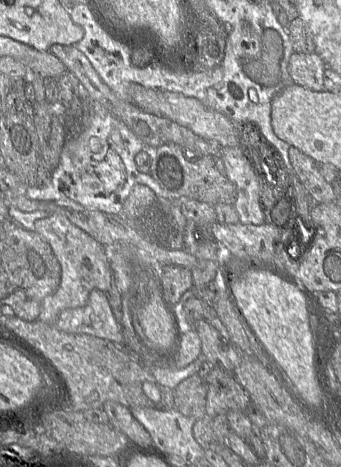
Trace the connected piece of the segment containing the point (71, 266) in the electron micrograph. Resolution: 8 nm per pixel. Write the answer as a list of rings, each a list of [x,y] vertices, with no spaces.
[[[51,214],[35,221],[34,231],[47,241],[61,266],[61,281],[58,289],[41,302],[38,320],[55,323],[58,315],[66,309],[85,306],[90,292],[99,289],[108,292],[113,273],[109,261],[109,250],[60,214]]]

